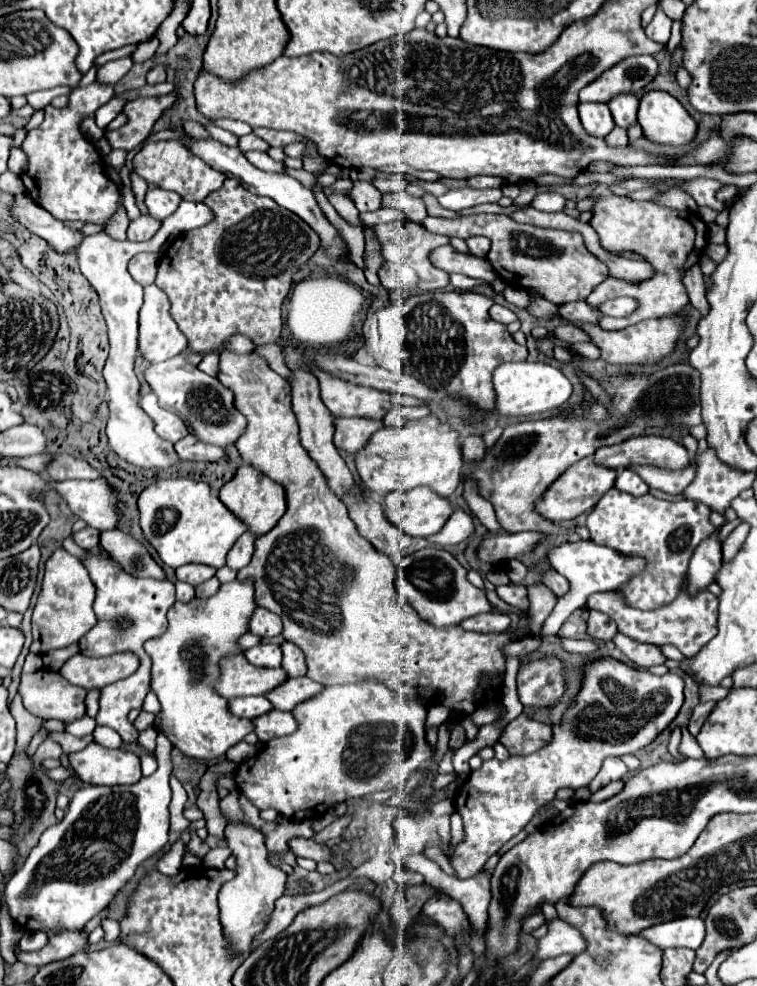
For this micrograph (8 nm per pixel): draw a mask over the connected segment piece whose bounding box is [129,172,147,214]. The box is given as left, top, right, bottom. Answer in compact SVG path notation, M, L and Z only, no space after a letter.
M131 172L129 176L131 176L131 186L133 186L133 192L135 192L135 196L137 196L137 204L139 204L141 212L143 212L143 214L147 214L147 208L143 206L143 194L147 192L147 182L145 182L139 174L135 174L135 172Z

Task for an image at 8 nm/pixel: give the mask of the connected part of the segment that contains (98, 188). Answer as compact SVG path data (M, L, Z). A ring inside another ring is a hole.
M97 80L85 88L75 88L69 94L69 106L63 110L47 106L43 124L31 130L23 142L23 150L29 156L29 168L21 176L27 194L57 220L81 220L107 226L119 208L119 190L105 176L103 158L79 130L85 112L95 112L113 96L115 84L101 84Z

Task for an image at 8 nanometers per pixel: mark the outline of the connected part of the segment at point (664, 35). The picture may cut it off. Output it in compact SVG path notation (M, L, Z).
M657 8L653 20L651 20L649 26L645 28L645 34L647 34L651 40L659 42L659 44L667 44L669 34L671 34L671 20L667 18L667 14L665 14L661 8Z

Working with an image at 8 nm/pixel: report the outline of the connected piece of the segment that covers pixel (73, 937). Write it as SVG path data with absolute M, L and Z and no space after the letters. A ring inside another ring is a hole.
M65 930L61 934L49 934L49 944L39 952L15 950L15 954L25 964L45 966L53 960L63 960L63 958L69 958L77 952L83 952L85 946L87 946L87 934L83 934L81 930L75 930L75 932Z

